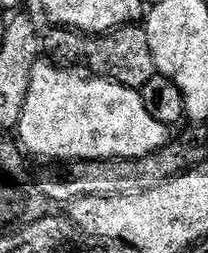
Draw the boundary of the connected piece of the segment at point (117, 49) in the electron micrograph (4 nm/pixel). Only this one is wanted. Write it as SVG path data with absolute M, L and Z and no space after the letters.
M140 24L121 26L119 30L110 30L103 36L82 34L79 30L67 28L52 28L49 34L43 35L42 50L49 59L64 64L68 64L72 54L84 54L84 62L92 66L91 73L95 77L109 78L111 82L117 82L131 90L143 91L144 86L157 77L154 52L150 50L147 32Z

